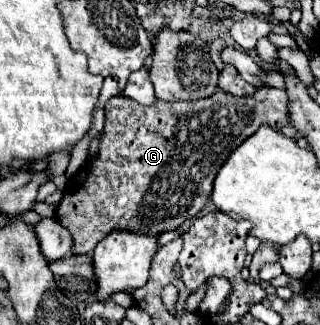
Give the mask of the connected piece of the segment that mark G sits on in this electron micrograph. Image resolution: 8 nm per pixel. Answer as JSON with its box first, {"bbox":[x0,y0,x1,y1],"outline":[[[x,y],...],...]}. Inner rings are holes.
{"bbox":[56,88,290,254],"outline":[[[258,88],[252,98],[238,98],[222,94],[222,90],[218,90],[212,98],[176,102],[176,106],[160,100],[152,106],[142,106],[126,96],[110,98],[106,102],[106,124],[100,134],[98,154],[96,158],[88,160],[78,170],[78,174],[68,178],[68,186],[56,210],[58,220],[62,220],[60,224],[74,238],[74,252],[90,254],[96,244],[112,230],[158,236],[194,218],[212,194],[214,178],[232,154],[232,150],[236,150],[236,146],[252,136],[262,124],[268,124],[274,130],[290,124],[288,96],[284,90]]]}

